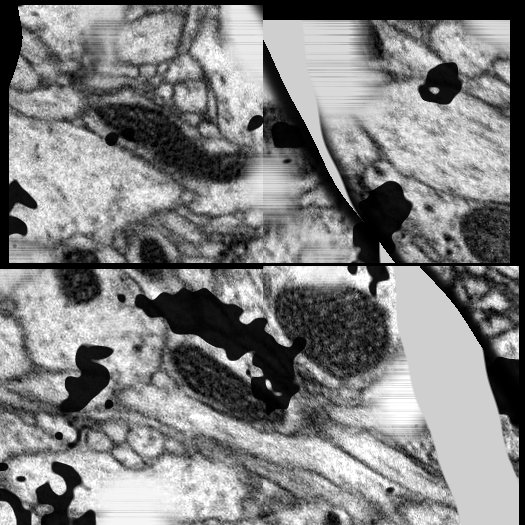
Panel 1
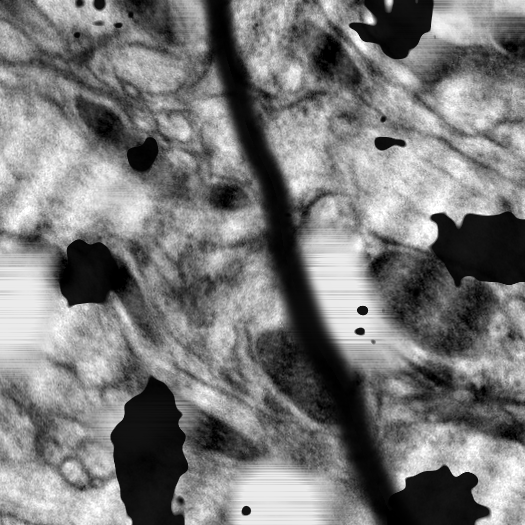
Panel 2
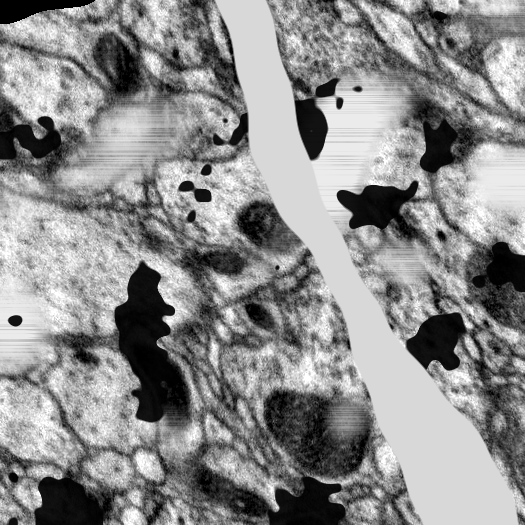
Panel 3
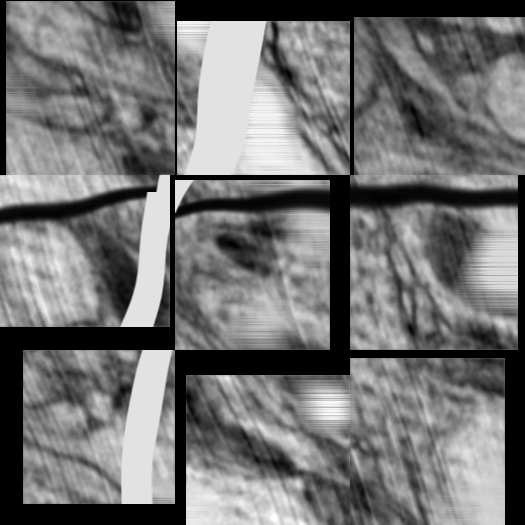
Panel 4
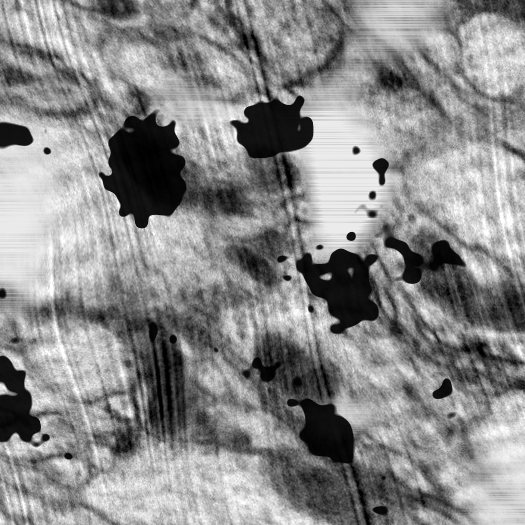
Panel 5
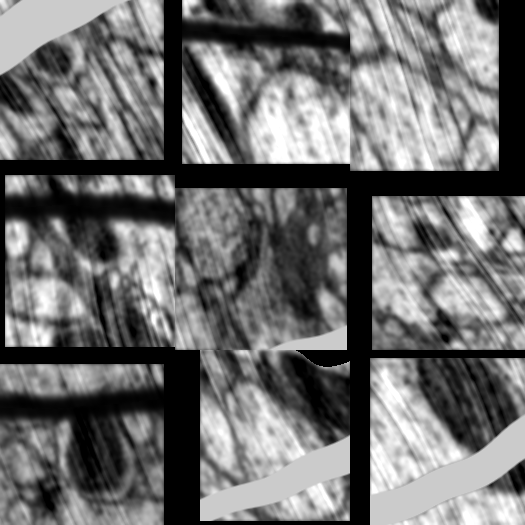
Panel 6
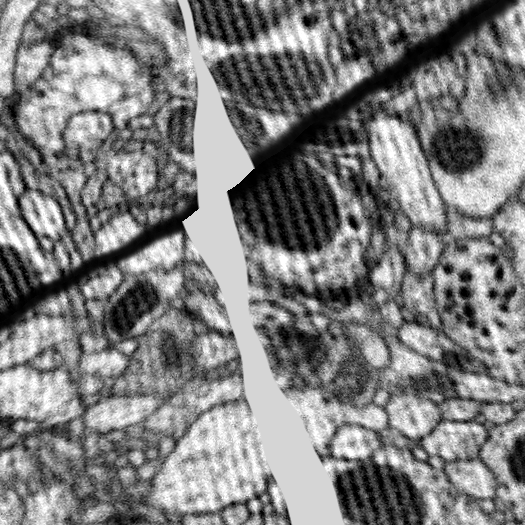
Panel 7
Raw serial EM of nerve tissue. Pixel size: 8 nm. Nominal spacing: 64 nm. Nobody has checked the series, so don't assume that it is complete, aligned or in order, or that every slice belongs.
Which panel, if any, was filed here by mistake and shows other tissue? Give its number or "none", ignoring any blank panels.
7

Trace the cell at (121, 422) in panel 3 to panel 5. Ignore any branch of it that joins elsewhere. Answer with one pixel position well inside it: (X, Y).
(86, 363)

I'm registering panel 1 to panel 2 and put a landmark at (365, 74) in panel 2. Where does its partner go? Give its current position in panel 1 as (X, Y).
(387, 40)

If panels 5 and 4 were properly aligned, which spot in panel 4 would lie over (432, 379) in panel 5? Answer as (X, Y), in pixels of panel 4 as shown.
(425, 384)

